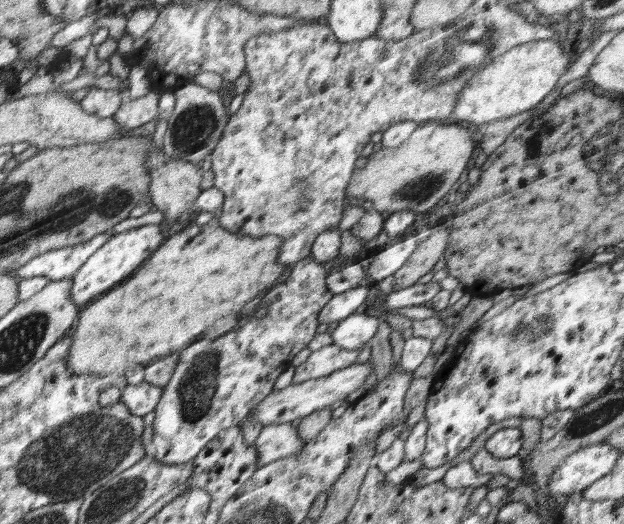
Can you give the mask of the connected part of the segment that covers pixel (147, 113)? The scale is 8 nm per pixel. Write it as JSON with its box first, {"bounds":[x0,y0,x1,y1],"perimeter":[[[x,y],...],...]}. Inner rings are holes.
{"bounds":[112,92,159,131],"perimeter":[[[153,92],[144,97],[139,97],[139,99],[125,98],[120,110],[112,118],[127,131],[134,127],[144,126],[145,123],[158,118],[159,99],[159,95]]]}

